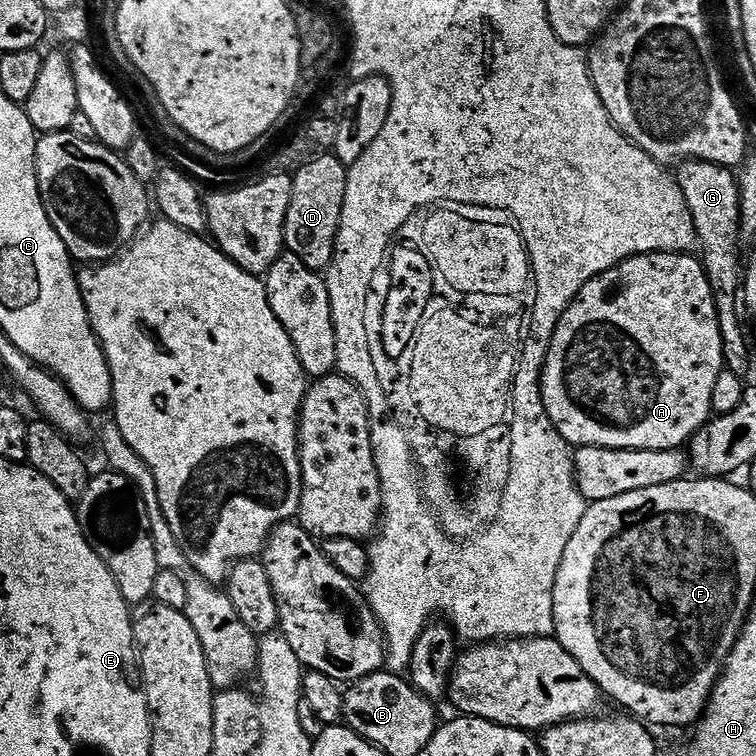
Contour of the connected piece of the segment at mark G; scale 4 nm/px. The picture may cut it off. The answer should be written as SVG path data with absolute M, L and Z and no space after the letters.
M686 160L683 161L679 165L680 168L677 172L674 172L674 179L676 181L676 185L680 187L682 190L682 194L686 198L686 206L690 210L690 214L692 215L692 227L694 229L695 239L700 239L702 243L704 243L704 256L702 255L703 263L706 265L708 270L708 275L711 277L713 281L719 282L719 280L732 280L737 279L738 276L738 268L736 272L735 264L736 264L736 239L741 239L741 181L738 179L738 176L735 176L737 173L733 171L731 168L724 168L721 164L708 164L704 160Z

